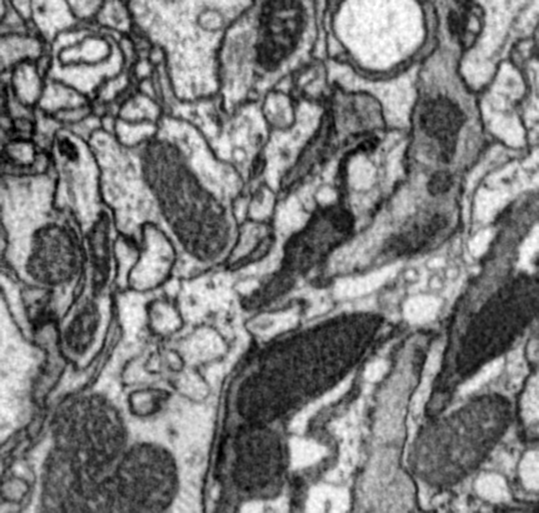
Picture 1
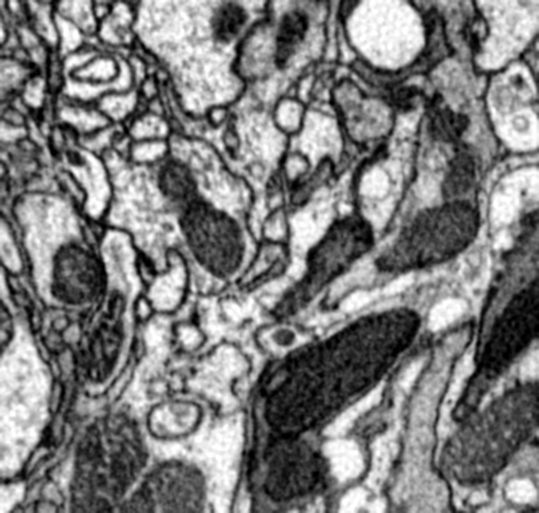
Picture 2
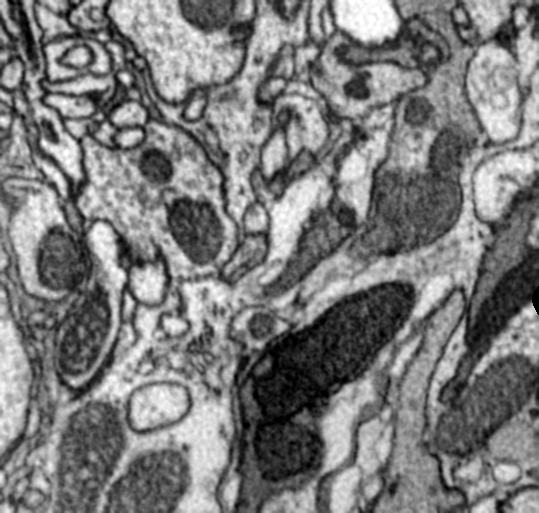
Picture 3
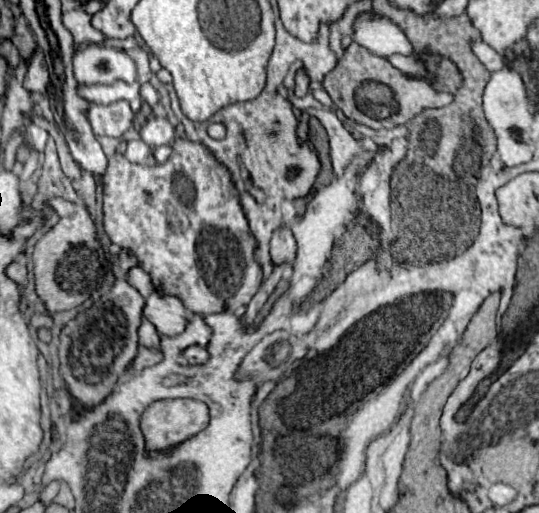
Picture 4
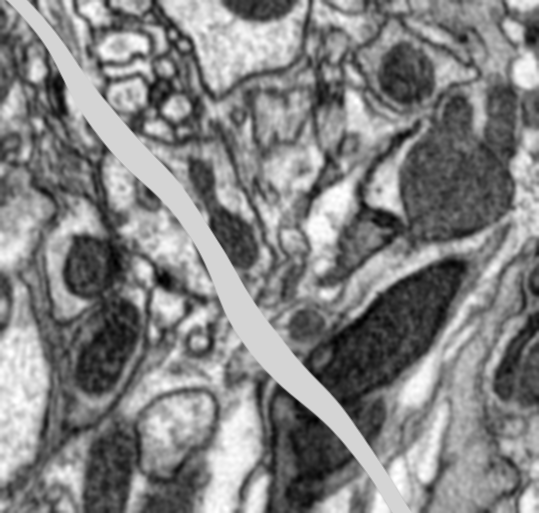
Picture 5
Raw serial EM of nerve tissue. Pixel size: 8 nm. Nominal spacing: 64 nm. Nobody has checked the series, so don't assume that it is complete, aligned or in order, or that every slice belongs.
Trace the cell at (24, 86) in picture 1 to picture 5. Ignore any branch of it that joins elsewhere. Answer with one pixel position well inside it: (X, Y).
(36, 58)

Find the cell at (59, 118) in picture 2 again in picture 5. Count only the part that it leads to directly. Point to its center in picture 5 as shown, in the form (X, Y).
(131, 96)

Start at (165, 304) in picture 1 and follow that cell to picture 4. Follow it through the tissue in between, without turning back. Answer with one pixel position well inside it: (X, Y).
(197, 356)

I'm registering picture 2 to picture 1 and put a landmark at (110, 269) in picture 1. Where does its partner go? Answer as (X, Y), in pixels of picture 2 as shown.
(129, 287)

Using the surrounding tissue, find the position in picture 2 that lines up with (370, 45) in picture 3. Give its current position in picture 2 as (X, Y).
(391, 63)

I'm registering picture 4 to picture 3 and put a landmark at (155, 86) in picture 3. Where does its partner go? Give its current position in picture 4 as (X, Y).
(181, 101)

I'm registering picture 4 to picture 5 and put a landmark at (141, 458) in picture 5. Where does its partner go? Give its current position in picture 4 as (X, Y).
(138, 456)

